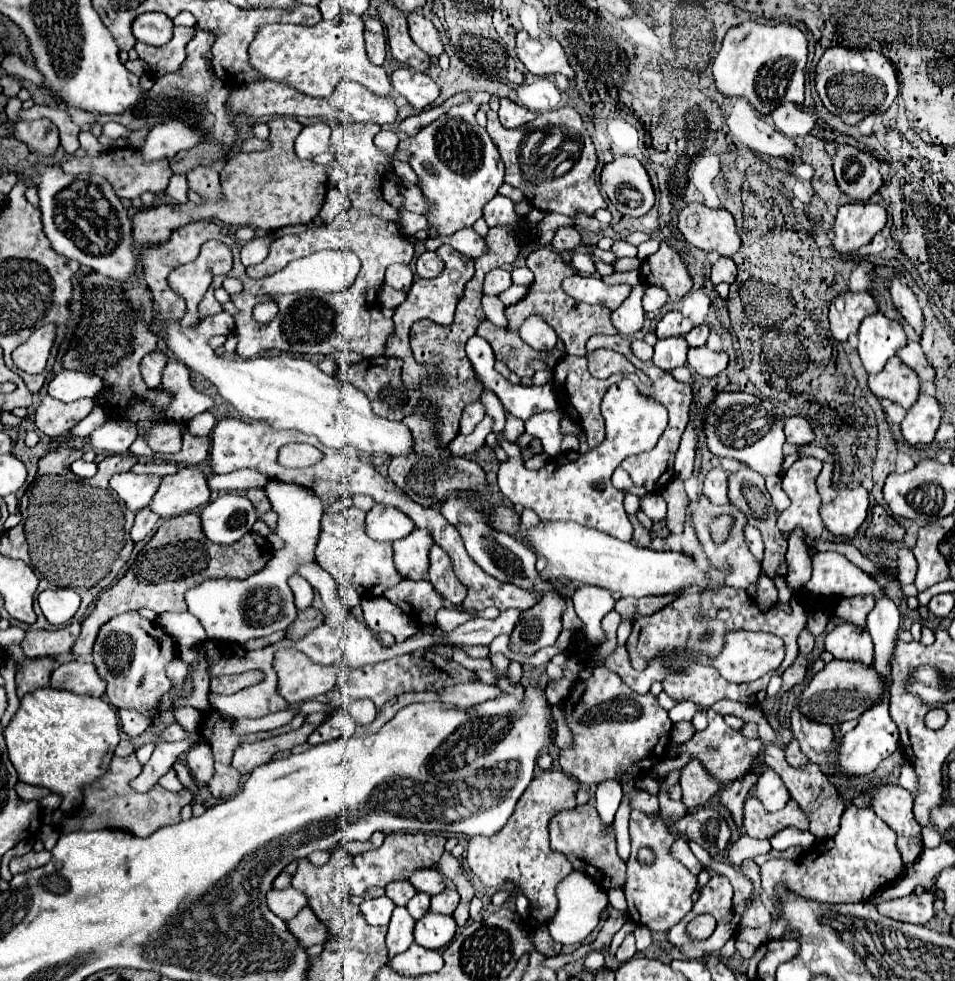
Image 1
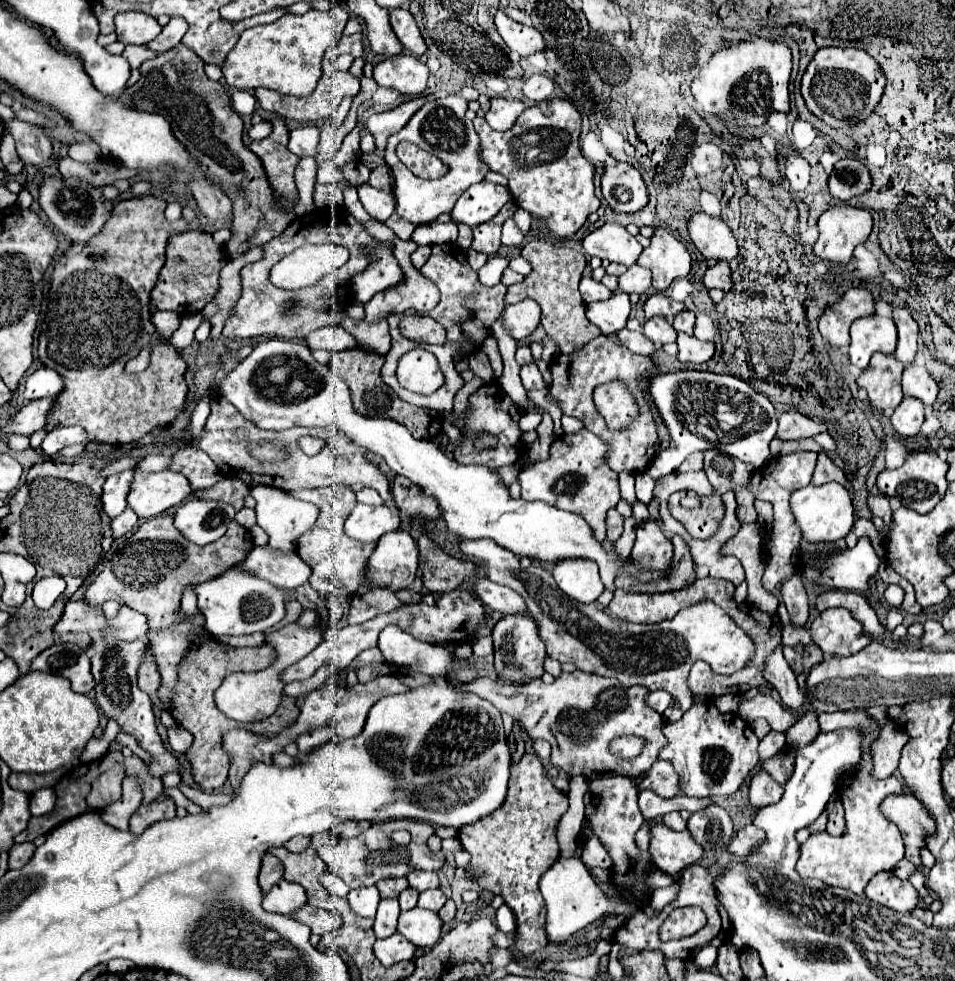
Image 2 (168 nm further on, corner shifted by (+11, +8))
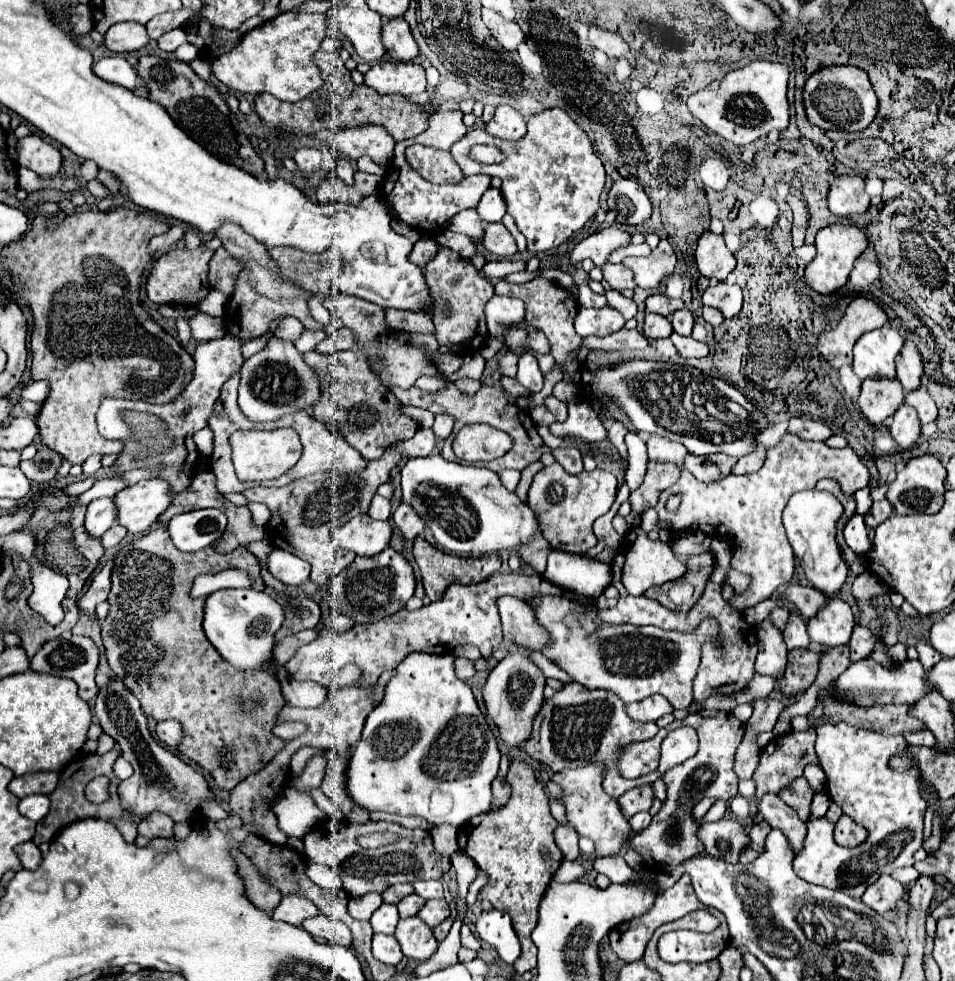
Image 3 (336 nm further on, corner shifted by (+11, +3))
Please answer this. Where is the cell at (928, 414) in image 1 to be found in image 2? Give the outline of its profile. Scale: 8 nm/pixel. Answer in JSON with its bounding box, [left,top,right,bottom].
[891,398,923,438]

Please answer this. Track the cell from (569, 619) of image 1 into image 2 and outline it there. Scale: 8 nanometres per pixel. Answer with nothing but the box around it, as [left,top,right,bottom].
[461,540,755,712]

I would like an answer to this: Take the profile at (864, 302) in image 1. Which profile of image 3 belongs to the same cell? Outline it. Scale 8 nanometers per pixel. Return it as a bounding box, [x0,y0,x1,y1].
[817,297,887,369]

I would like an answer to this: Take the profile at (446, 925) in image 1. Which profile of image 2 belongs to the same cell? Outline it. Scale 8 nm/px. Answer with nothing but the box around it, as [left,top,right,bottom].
[399,908,441,948]

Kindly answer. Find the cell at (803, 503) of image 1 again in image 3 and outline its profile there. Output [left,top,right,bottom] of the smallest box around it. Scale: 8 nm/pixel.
[655,435,869,611]

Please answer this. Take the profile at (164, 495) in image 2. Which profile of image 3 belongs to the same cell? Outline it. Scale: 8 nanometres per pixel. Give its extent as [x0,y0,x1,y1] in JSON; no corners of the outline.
[115,479,173,535]

